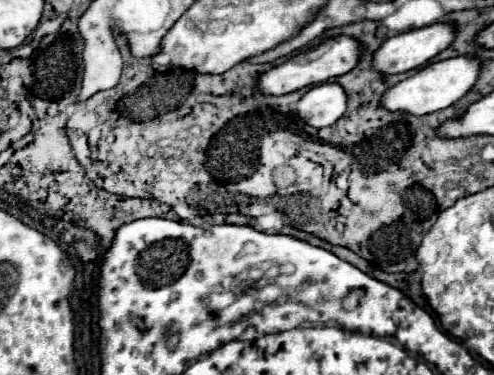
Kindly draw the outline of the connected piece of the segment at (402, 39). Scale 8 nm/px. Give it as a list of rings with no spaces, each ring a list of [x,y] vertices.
[[[432,24],[426,28],[416,28],[416,30],[396,34],[392,38],[384,40],[380,44],[380,48],[372,54],[372,68],[382,74],[400,74],[400,72],[414,70],[414,68],[426,64],[428,60],[432,60],[444,48],[448,48],[452,40],[454,40],[454,28],[450,24]]]

